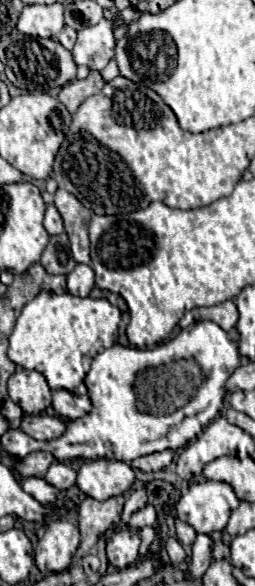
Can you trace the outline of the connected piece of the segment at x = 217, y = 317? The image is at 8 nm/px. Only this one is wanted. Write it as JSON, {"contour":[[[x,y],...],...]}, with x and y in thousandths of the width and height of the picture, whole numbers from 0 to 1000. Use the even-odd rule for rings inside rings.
{"contour":[[[902,512],[871,515],[855,522],[831,522],[831,526],[761,526],[706,546],[706,560],[745,556],[753,546],[831,546],[831,549],[863,553],[863,560],[878,560],[894,567],[933,549],[933,529],[925,529],[925,519],[902,515]]]}

